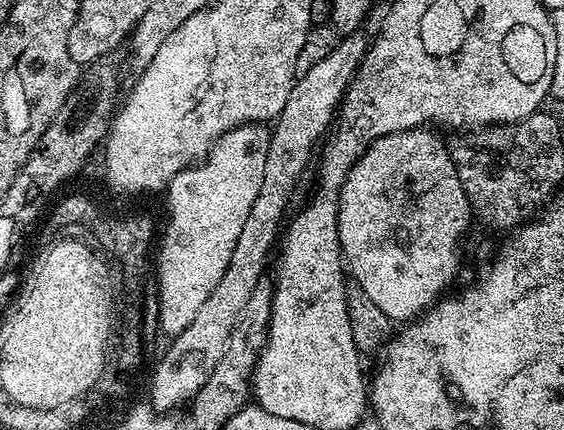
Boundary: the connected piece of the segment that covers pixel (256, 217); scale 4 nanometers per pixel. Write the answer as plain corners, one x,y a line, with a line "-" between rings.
346,34
339,39
336,47
328,57
316,62
311,70
303,72
295,81
289,92
284,110
275,120
269,142
268,159
264,164
264,181
256,194
256,201
248,212
248,219
240,229
240,238
236,238
236,247
232,249
232,258
228,258
228,270
224,278
216,282
216,290
208,294
204,306
200,306
196,318
179,336
169,341
170,349
162,356
162,361
154,368
154,376
149,377
150,398
154,411
159,414
170,414
173,408
189,405
196,393
202,389
204,382
212,378
216,362
224,358
228,346
228,334
236,326
236,318
248,306
252,290
256,290
259,280
263,279
262,270
270,247
275,247
280,236
278,224
286,210
288,200
303,174
316,142
325,132
328,124
333,123
335,114
346,94
350,79
358,73
365,56
368,40
362,34

